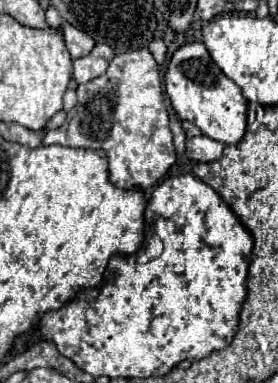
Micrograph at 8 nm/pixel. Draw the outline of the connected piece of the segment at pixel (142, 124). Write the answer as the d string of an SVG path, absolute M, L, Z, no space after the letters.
M148 49L116 55L110 69L78 85L78 103L68 113L62 127L46 131L42 145L62 145L76 149L102 149L108 157L110 183L120 189L146 191L167 175L176 161L176 149L168 127L158 63Z

